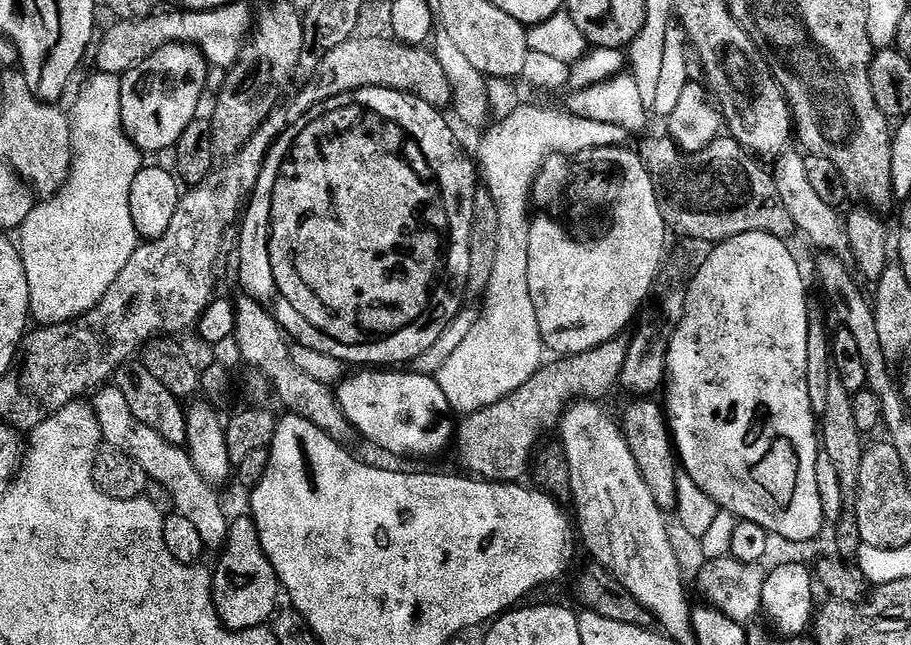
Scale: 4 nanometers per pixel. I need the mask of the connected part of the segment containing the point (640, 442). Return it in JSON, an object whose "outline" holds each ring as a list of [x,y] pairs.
{"outline":[[[632,398],[632,401],[624,408],[622,417],[622,429],[625,440],[629,444],[634,461],[638,464],[638,470],[646,480],[654,501],[665,514],[676,512],[678,502],[678,453],[674,447],[674,441],[670,431],[670,421],[665,409],[655,404],[652,398]]]}

